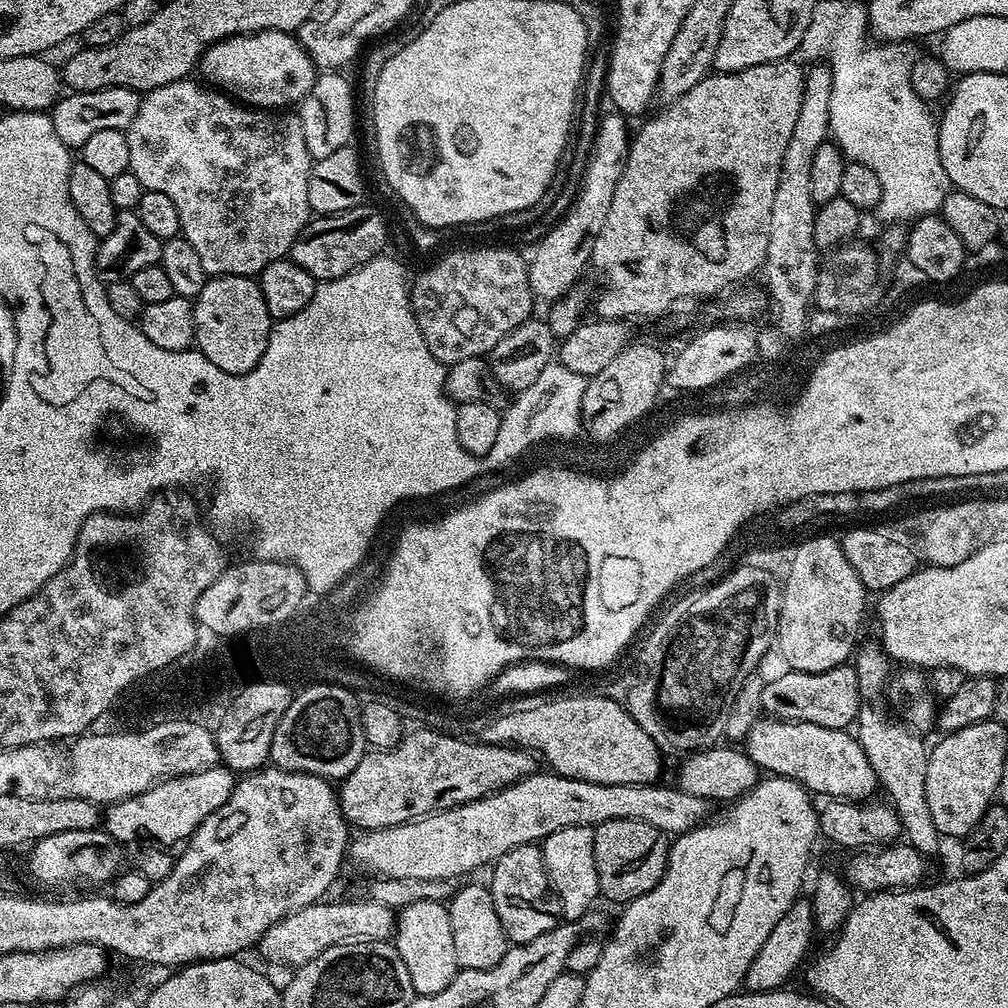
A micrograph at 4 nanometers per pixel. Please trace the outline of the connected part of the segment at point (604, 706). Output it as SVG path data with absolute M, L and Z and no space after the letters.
M564 696L561 700L548 700L545 704L536 704L533 708L524 708L521 712L508 712L505 716L500 716L497 720L492 720L484 728L483 739L490 744L510 744L517 748L526 748L533 753L539 754L549 764L551 771L558 776L569 776L572 780L585 780L595 784L654 784L661 779L660 776L660 756L662 749L634 722L634 718L629 714L627 707L616 700L611 700L608 696Z

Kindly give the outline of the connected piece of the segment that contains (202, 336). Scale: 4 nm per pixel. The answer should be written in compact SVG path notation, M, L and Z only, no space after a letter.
M213 276L194 298L195 347L218 370L226 374L246 374L258 366L266 350L274 323L266 310L262 290L255 279L246 276Z

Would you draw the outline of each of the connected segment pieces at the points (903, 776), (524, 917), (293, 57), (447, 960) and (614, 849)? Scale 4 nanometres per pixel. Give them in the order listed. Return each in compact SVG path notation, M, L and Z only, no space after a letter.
M876 642L863 644L854 652L854 667L860 687L860 713L856 715L858 727L854 735L860 741L870 766L874 766L879 785L883 791L885 788L892 795L890 804L900 818L903 839L913 844L918 851L933 854L932 852L939 850L942 837L934 826L934 818L930 818L930 806L926 806L926 766L929 749L926 744L924 748L923 742L920 741L923 739L913 729L894 718L886 703L890 661L883 647Z
M539 843L523 844L510 850L501 860L495 861L492 870L490 887L494 910L498 910L502 930L512 944L534 942L534 938L546 934L546 930L554 930L554 926L562 922L564 911L558 894L552 889Z
M274 30L249 32L247 36L225 36L219 40L213 40L211 46L200 53L198 72L199 75L205 76L203 79L213 89L235 98L245 106L261 110L284 110L289 106L299 105L310 90L310 86L314 86L318 75L316 64L299 39L293 33Z
M438 900L410 902L399 909L394 933L394 943L406 970L410 970L410 982L416 996L439 994L454 982L458 965L454 958L454 930L450 930L450 914Z
M630 818L602 822L595 829L594 866L598 866L598 886L603 899L623 906L658 886L668 868L670 840L665 832Z

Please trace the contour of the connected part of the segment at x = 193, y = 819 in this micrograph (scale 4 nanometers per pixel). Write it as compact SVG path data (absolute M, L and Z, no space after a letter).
M223 766L207 768L185 776L172 776L169 780L162 780L159 784L152 785L142 794L119 800L116 804L111 805L103 817L102 824L108 835L117 842L148 840L144 842L155 842L160 846L172 846L170 844L176 843L179 845L181 842L187 841L192 831L206 818L210 818L210 814L214 814L214 810L218 810L218 806L222 806L228 801L230 794L236 789L237 783L237 777L232 769Z

